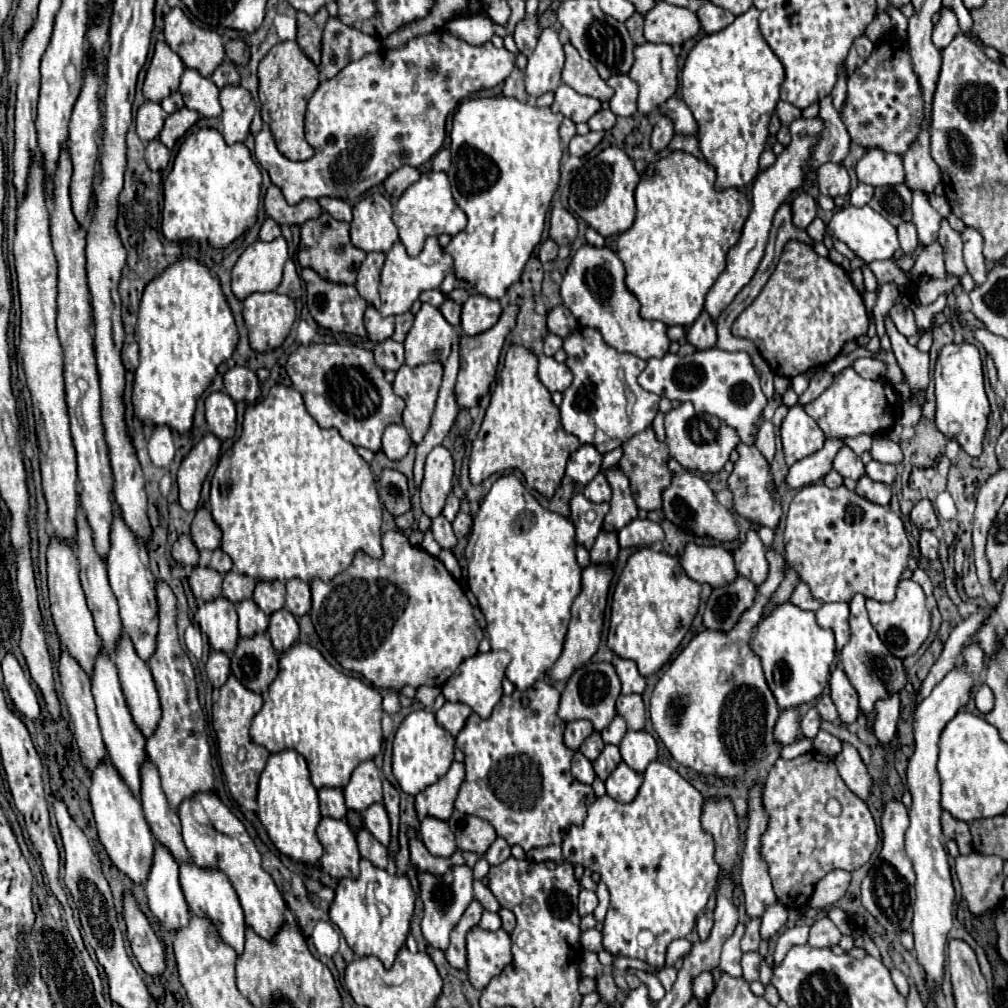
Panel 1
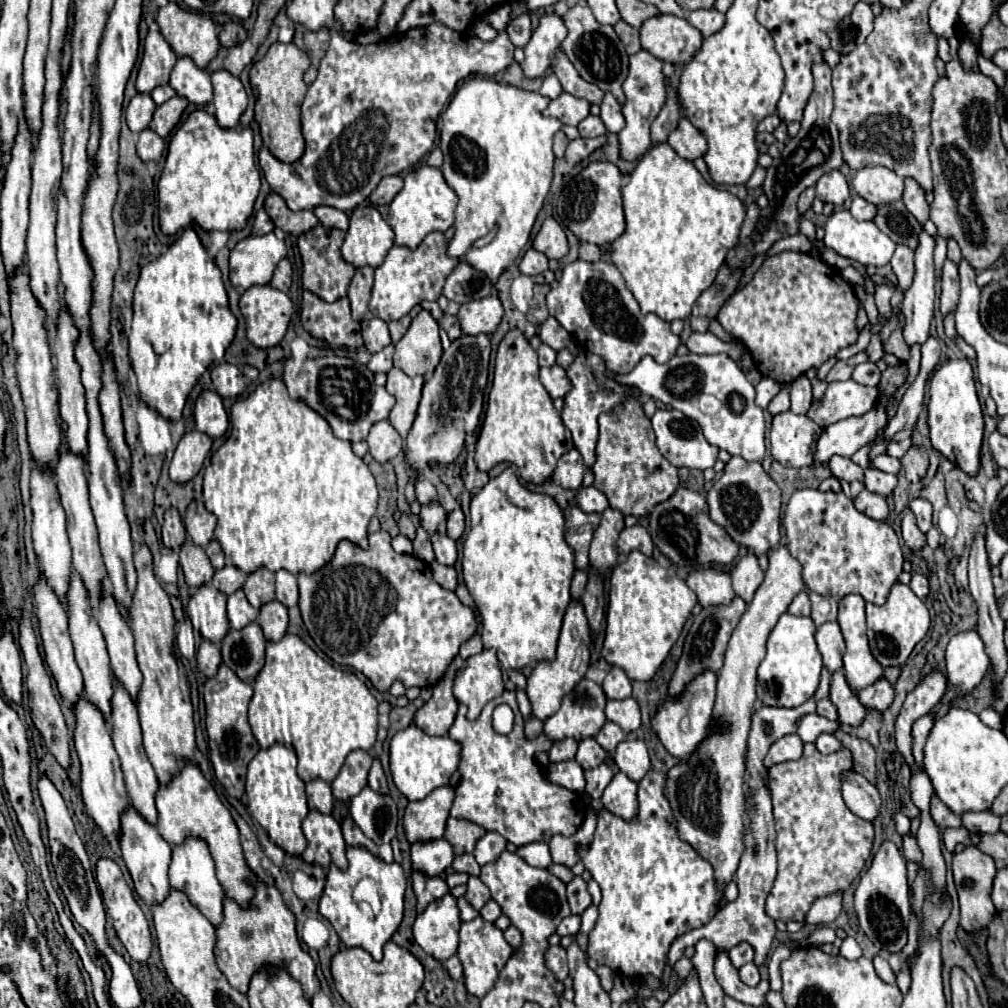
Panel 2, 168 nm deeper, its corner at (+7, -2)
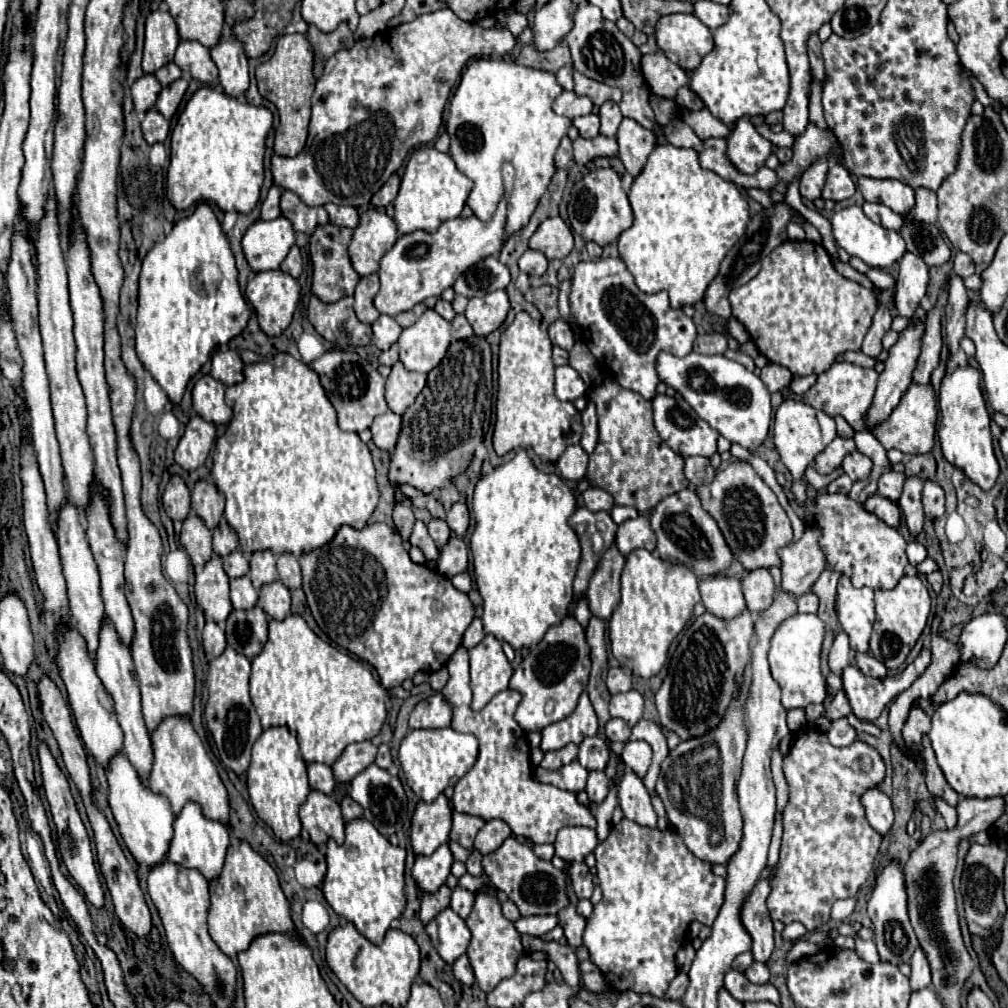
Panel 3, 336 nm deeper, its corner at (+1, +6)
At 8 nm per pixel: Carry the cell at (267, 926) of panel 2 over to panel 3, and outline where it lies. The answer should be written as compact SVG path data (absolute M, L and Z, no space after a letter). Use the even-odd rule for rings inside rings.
M239 841L239 845L229 845L219 877L209 881L207 923L209 935L231 959L235 959L239 951L245 951L257 935L295 933L289 915L289 901L279 887L279 879L273 867L259 853L255 853L247 841Z

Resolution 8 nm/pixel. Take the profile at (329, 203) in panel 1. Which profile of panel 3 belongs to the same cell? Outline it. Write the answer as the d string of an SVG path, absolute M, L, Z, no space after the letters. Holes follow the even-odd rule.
M327 203L325 209L327 209L329 219L331 219L333 225L351 227L351 229L355 229L359 225L359 215L357 215L357 209L353 209L353 207L341 207L341 205Z

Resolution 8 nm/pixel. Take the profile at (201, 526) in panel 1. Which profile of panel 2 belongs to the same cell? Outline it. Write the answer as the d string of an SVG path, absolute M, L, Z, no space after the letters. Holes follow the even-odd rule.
M193 501L189 507L187 507L187 513L183 517L183 523L185 523L185 529L187 529L187 535L191 537L191 541L195 545L201 545L201 547L207 547L209 541L213 539L213 531L215 531L215 523L217 519L213 517L213 513L209 513L201 501Z

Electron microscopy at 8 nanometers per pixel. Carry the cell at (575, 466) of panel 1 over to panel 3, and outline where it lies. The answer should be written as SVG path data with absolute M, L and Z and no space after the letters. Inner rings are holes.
M569 445L565 449L565 453L559 457L557 461L557 469L559 469L559 475L563 479L573 479L573 481L579 481L585 477L587 473L587 453L583 451L581 445Z

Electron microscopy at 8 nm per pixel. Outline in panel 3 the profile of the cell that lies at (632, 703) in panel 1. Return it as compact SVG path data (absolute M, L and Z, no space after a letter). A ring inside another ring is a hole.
M635 689L613 695L609 713L611 713L611 717L619 717L619 719L627 721L629 727L633 727L643 717L643 695Z

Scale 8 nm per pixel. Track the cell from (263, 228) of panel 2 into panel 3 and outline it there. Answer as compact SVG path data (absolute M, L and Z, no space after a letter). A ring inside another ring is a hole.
M273 185L273 187L269 189L267 199L263 201L263 207L261 207L261 219L269 221L269 219L277 219L277 217L281 215L279 199L281 199L281 189L279 189L277 185Z

